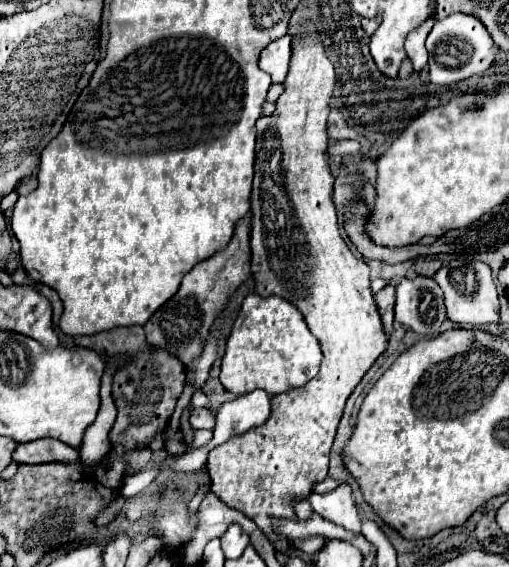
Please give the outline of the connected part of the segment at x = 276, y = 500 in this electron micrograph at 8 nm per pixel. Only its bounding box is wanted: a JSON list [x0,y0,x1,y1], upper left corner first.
[208,19,388,551]

